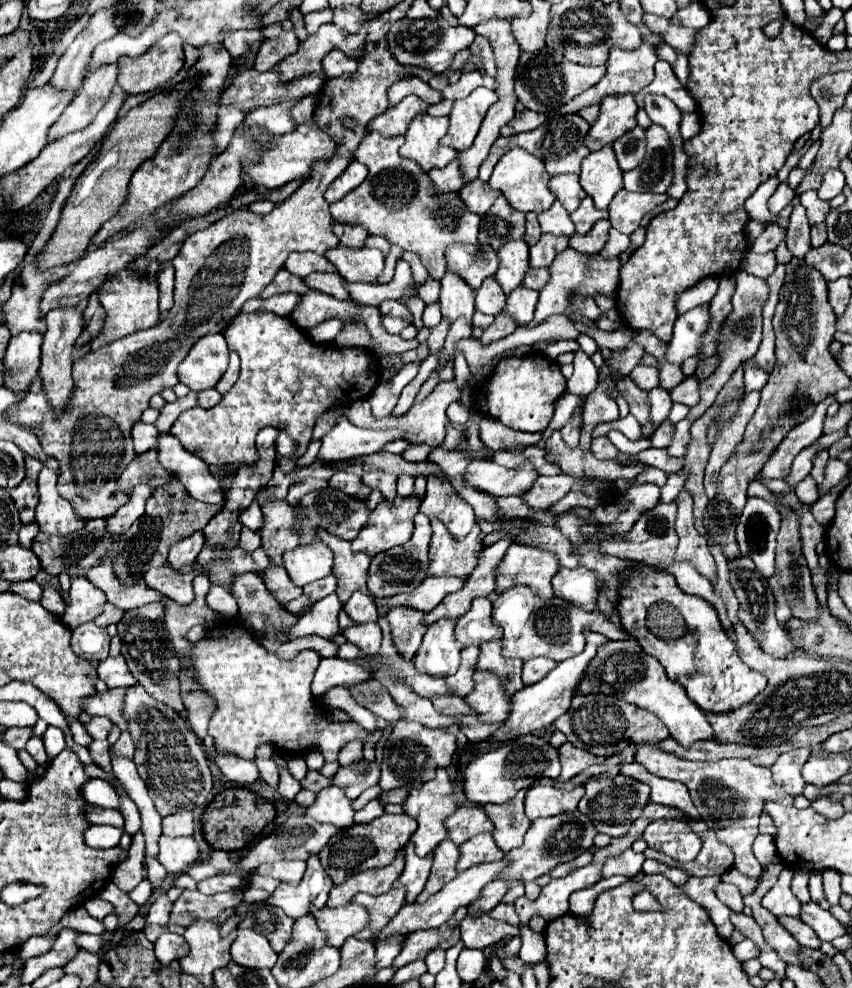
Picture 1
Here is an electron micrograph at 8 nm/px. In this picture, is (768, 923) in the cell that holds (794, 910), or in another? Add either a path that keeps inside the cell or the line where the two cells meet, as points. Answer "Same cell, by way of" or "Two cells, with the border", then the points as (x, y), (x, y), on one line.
Two cells, with the border (777, 917), (762, 906), (762, 898), (768, 893), (770, 888), (776, 885), (780, 872), (785, 867)

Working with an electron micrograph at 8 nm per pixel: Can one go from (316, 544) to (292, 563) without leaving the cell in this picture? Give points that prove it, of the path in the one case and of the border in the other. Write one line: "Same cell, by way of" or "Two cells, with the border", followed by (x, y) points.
Same cell, by way of (305, 556)

